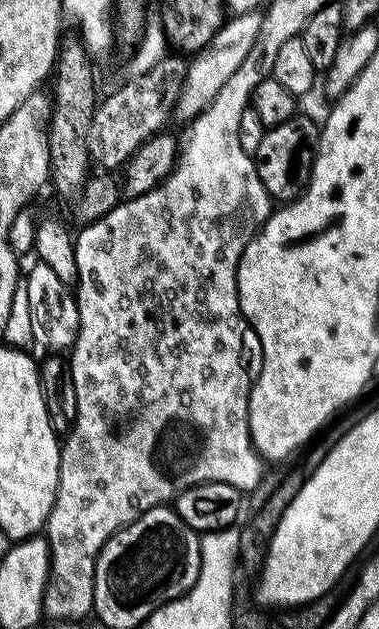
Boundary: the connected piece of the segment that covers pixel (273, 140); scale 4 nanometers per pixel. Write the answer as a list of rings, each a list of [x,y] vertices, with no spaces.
[[[304,113],[293,115],[287,121],[268,128],[254,155],[256,172],[272,200],[286,203],[296,198],[309,179],[309,171],[320,142],[320,126]]]

